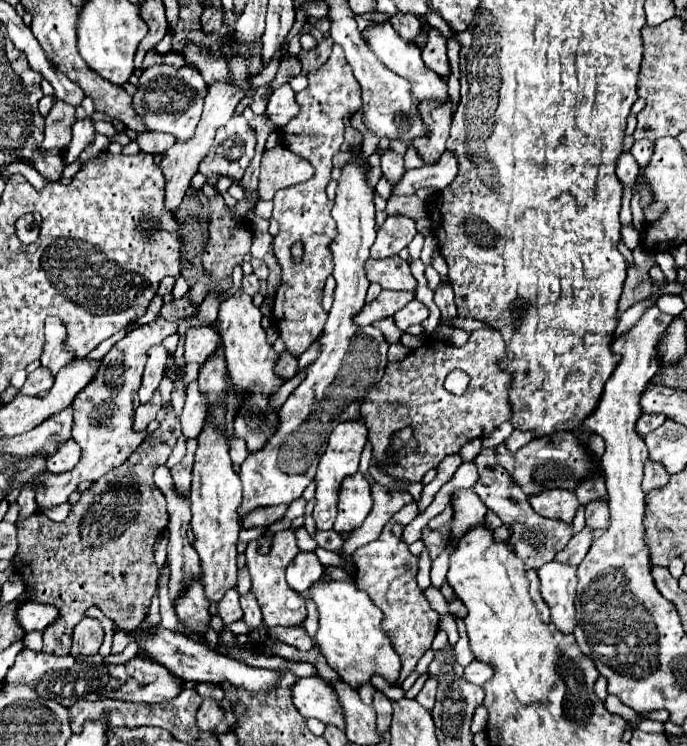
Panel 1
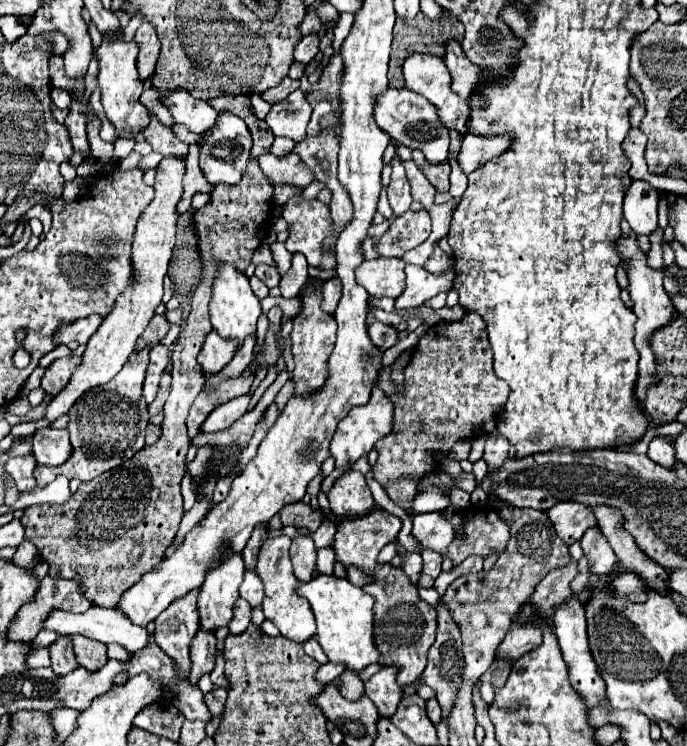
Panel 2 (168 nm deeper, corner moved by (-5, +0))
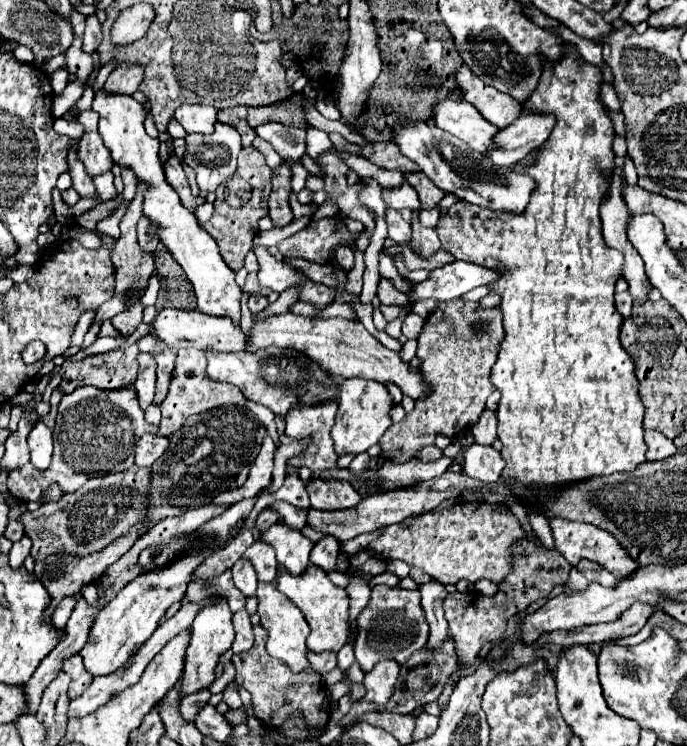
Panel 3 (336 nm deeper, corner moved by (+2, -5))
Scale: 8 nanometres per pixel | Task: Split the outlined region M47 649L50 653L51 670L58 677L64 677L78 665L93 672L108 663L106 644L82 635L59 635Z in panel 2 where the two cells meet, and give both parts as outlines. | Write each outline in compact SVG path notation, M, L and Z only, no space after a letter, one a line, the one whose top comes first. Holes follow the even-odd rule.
M59 635L58 639L52 642L47 649L50 653L51 670L58 677L64 677L79 665L73 649L72 637Z
M77 635L72 637L73 649L79 666L91 672L100 670L108 663L106 644Z

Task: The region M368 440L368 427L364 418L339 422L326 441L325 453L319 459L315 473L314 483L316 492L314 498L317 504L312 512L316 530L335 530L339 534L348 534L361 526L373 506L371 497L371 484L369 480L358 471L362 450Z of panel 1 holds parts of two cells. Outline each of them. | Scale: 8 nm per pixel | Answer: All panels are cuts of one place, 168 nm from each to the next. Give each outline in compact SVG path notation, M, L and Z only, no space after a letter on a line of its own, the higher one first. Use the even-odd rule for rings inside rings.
M358 417L355 419L339 422L333 427L333 431L326 441L325 453L322 453L319 459L319 465L315 473L314 483L316 484L316 492L314 498L317 499L317 504L312 512L316 530L328 531L333 528L335 517L338 512L338 490L340 490L341 482L350 474L356 474L359 467L362 450L368 440L368 427L364 422L364 418Z
M363 473L345 477L338 490L338 512L332 529L339 534L353 532L363 524L373 503L371 484Z

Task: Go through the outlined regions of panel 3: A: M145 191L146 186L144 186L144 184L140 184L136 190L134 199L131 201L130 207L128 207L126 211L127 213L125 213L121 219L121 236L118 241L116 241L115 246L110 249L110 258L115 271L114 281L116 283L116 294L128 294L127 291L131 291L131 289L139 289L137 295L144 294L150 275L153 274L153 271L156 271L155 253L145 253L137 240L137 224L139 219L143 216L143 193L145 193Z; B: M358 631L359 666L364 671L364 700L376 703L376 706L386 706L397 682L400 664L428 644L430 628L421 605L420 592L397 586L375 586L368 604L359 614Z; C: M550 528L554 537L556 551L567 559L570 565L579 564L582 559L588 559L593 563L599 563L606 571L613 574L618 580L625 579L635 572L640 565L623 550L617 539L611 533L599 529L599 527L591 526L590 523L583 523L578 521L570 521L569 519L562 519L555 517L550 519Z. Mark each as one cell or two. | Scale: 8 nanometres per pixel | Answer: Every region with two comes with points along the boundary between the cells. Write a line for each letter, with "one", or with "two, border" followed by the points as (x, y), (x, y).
A: one
B: two, border (400, 663), (391, 659), (381, 659), (364, 673)
C: one

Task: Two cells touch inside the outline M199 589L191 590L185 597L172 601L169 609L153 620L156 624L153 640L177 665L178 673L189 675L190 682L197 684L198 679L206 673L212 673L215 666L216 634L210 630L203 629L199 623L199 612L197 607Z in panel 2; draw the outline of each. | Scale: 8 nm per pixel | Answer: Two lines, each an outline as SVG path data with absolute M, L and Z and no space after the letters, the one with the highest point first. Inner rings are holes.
M199 589L172 601L169 609L153 620L156 624L153 640L177 665L178 673L189 675L191 670L190 644L200 629L197 607Z
M201 625L199 628L189 649L191 661L189 679L192 684L197 684L203 674L212 673L215 666L215 656L217 656L215 632L205 630Z

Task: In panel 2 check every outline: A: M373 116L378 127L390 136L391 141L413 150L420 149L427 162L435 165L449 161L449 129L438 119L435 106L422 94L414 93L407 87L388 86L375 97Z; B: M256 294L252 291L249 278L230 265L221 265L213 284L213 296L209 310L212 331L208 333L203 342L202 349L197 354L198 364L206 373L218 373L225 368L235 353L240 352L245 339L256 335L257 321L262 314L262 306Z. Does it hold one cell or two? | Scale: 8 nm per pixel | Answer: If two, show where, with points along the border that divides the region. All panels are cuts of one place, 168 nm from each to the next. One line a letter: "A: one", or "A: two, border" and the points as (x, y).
A: one
B: two, border (213, 329), (222, 337), (235, 338), (238, 341), (235, 352)

